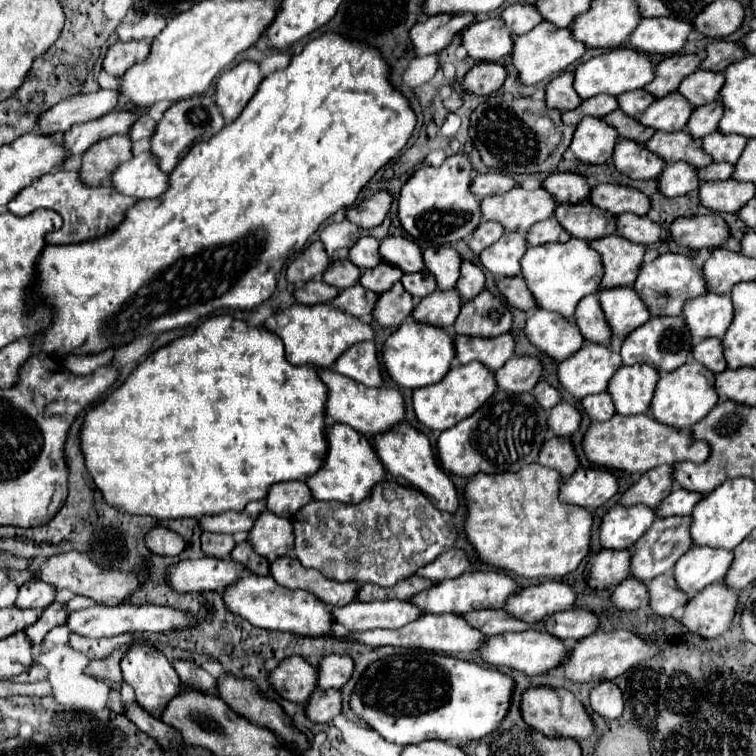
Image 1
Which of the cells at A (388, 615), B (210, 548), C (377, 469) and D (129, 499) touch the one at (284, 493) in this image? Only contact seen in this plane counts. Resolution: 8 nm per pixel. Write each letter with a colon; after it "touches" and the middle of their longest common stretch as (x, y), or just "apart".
A: apart
B: apart
C: touches (309, 489)
D: touches (280, 482)

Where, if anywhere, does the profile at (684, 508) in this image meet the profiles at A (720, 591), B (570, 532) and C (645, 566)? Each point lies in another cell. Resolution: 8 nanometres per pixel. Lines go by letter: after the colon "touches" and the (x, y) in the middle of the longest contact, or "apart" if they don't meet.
A: apart
B: apart
C: touches (674, 515)

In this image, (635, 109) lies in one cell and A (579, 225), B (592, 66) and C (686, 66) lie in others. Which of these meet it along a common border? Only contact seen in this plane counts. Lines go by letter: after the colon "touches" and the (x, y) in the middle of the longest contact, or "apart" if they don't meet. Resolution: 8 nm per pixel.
A: apart
B: touches (630, 90)
C: touches (650, 92)

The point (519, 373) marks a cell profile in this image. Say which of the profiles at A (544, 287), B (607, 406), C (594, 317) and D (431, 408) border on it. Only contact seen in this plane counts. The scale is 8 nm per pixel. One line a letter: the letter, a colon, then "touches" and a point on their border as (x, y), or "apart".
A: apart
B: apart
C: apart
D: touches (496, 380)

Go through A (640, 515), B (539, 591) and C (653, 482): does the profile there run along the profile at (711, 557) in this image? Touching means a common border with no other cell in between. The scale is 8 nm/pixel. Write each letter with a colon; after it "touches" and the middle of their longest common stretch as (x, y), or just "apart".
A: apart
B: apart
C: apart

